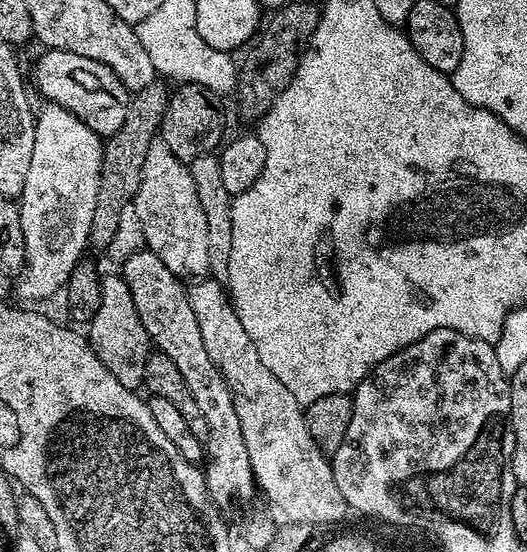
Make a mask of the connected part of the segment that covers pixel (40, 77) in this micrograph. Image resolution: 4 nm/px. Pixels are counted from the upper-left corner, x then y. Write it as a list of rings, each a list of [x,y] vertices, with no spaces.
[[[44,49],[42,53],[35,62],[35,86],[47,97],[46,101],[73,112],[73,116],[80,118],[100,139],[113,136],[113,132],[117,132],[117,128],[121,128],[121,123],[125,121],[125,112],[131,103],[131,94],[125,84],[121,84],[117,72],[97,60],[89,60],[89,56],[77,56],[77,52]]]

